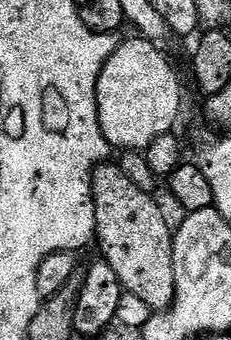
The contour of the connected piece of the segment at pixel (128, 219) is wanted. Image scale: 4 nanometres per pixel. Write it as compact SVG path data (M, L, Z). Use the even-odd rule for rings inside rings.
M107 161L94 168L94 234L96 247L102 250L101 258L112 265L116 277L120 277L123 292L135 294L154 313L169 311L174 304L176 281L180 274L174 268L174 231L166 220L162 207L154 195L144 193L133 181L124 177L117 162Z

